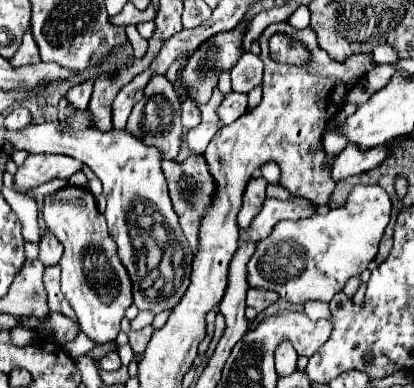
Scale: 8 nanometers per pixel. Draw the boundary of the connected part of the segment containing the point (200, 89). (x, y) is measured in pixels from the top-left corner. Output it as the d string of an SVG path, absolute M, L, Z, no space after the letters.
M243 18L233 30L215 34L213 38L205 40L197 50L193 50L193 54L187 56L187 64L181 68L179 78L181 78L181 86L185 88L187 98L191 98L197 108L201 108L203 104L209 102L209 98L213 94L213 88L219 82L219 74L225 72L225 70L231 70L237 64L237 60L241 58L241 54L243 54L243 38L245 38L249 22L251 22L249 18Z

